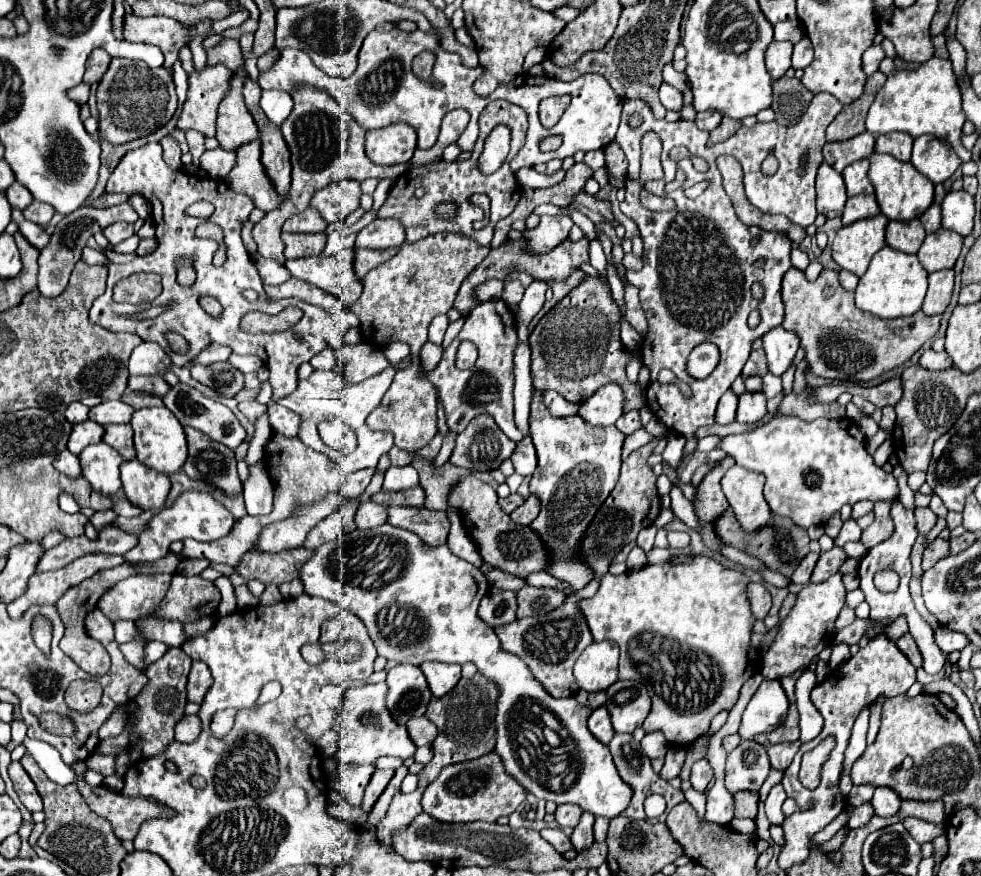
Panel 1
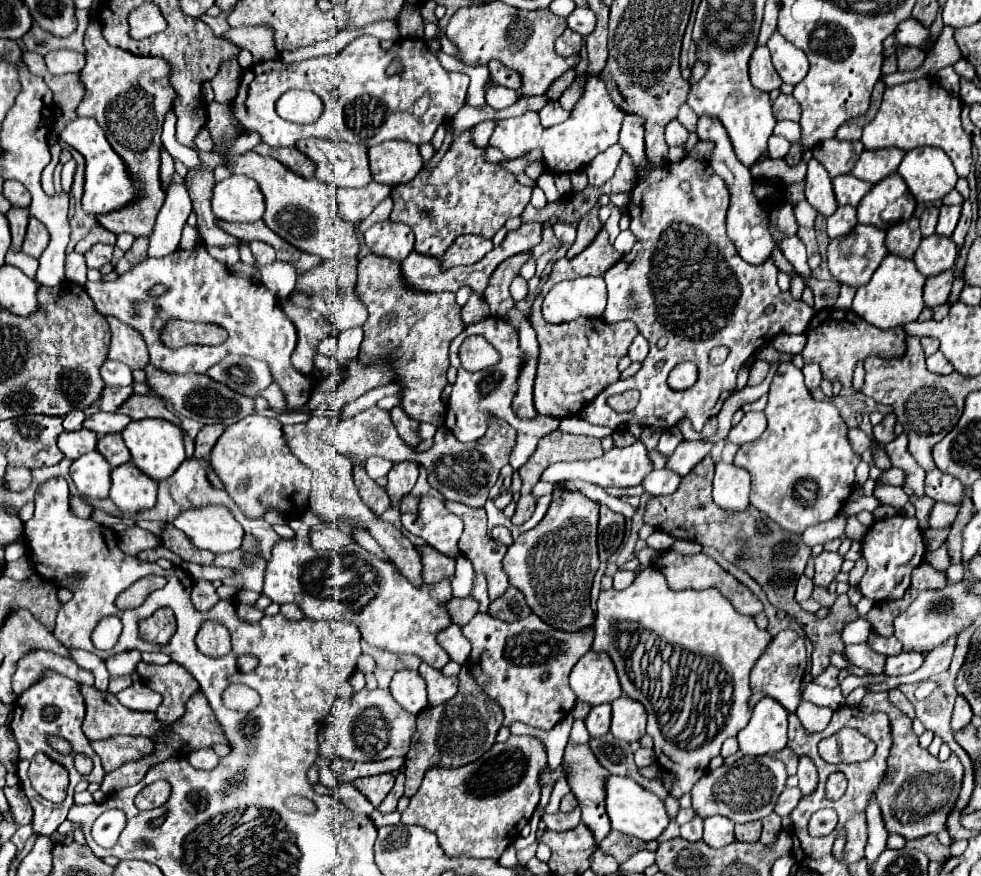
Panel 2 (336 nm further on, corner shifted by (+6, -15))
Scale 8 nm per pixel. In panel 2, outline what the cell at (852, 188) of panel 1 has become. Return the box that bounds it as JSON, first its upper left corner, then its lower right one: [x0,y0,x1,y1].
[833,173,873,207]

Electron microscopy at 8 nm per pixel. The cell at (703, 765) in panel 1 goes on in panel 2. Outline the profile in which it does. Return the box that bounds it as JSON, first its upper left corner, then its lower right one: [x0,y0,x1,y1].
[681,815,703,841]

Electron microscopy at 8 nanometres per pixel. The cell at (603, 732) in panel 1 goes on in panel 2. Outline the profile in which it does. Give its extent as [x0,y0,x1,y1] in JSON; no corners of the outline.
[585,703,611,739]

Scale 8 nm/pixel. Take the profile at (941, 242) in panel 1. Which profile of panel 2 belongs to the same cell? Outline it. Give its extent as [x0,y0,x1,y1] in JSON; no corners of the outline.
[913,233,957,277]

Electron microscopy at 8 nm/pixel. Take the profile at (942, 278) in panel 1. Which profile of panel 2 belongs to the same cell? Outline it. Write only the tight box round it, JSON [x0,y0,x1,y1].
[923,271,955,309]

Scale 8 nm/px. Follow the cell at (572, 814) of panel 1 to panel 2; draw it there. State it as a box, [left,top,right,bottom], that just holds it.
[543,811,581,831]

